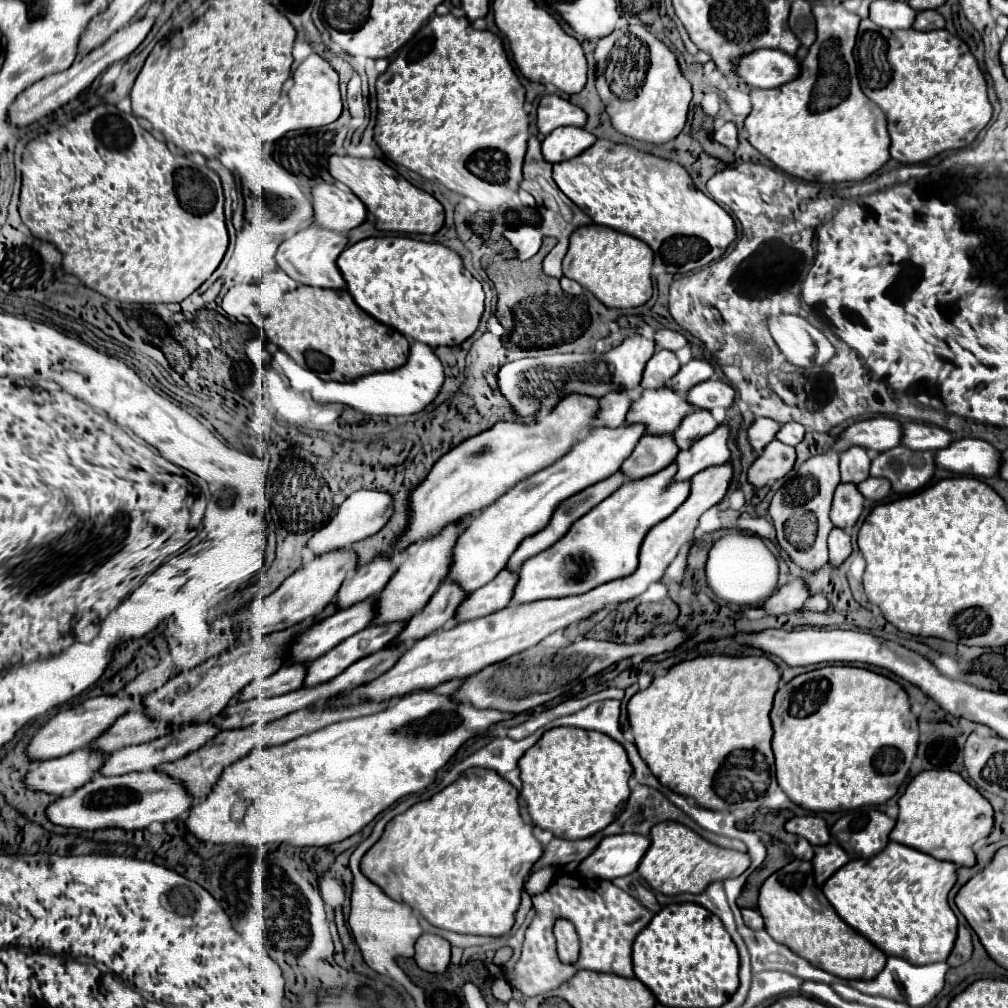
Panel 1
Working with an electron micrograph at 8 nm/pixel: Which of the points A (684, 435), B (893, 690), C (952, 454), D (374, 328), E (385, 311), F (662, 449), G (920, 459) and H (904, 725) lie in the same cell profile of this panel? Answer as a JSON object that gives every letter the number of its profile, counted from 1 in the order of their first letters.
{"A":1,"B":2,"C":3,"D":4,"E":5,"F":6,"G":7,"H":2}

